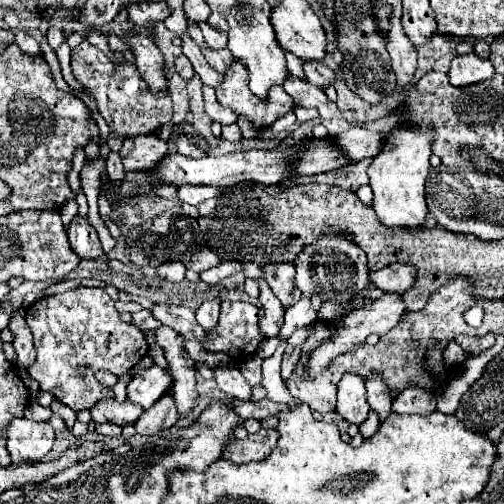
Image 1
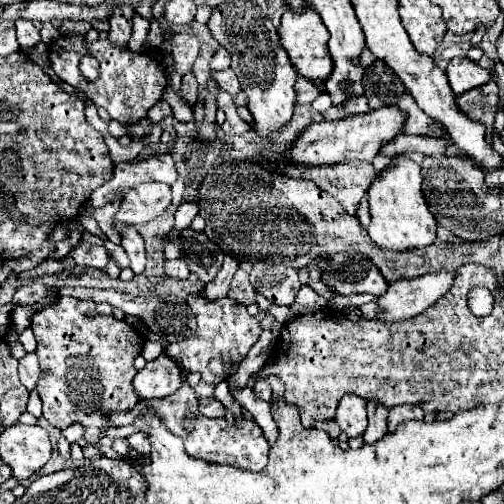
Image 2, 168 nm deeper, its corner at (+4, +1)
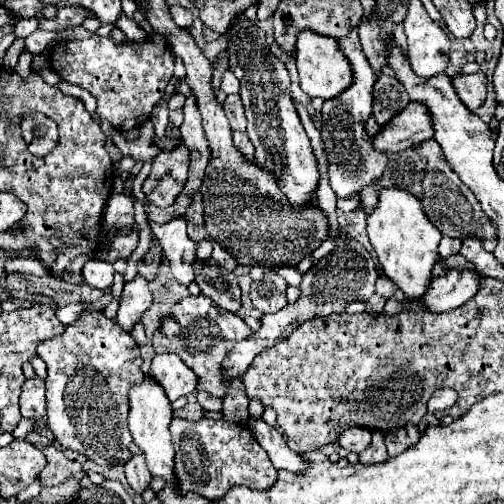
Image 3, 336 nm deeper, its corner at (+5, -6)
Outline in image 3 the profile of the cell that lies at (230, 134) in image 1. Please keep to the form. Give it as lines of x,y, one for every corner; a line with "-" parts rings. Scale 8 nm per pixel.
233,130
233,142
245,154
247,160
253,160
253,144
249,144
249,136
245,132
235,132

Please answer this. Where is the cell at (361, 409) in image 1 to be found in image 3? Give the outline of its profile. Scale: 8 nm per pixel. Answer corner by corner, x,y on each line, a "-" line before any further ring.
353,424
345,430
345,434
341,432
337,442
341,444
341,448
345,448
349,452
363,452
371,442
371,432
369,432
369,428
357,428

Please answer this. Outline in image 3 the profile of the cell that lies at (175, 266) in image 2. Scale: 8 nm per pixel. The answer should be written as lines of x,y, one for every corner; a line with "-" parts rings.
173,218
167,224
149,224
153,236
161,242
167,260
171,262
171,272
175,280
183,286
193,282
193,262
195,262
195,242
187,236
185,218

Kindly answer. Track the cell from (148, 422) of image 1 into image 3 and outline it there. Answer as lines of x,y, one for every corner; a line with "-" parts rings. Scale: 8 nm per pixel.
139,454
139,456
133,456
127,464
125,464
125,476
129,480
129,486
141,494
149,482
151,482
151,474
147,470
147,464
145,464
145,456

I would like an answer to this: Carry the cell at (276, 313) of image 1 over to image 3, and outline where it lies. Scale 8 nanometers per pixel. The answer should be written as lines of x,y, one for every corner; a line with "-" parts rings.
233,380
229,386
225,398
223,398
223,420
233,422
233,424
247,424
249,420
249,410
247,410
249,398
245,396
245,386
241,380

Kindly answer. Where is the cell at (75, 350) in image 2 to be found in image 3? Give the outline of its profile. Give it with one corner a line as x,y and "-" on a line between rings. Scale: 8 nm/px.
83,310
73,324
65,326
61,336
53,336
53,340
45,340
37,346
37,354
47,364
47,428
53,432
55,440
77,454
87,456
99,466
123,464
131,458
129,444
131,434
125,424
125,416
129,414
129,388
143,380
143,372
133,364
139,358
139,346
115,320
109,320
103,312

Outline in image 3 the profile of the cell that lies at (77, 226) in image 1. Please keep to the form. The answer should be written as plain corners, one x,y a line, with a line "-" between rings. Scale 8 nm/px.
91,258
85,266
83,266
83,280
89,284
89,286
95,286
95,288
109,288
113,284
113,264
109,264
107,260
99,260
99,258

